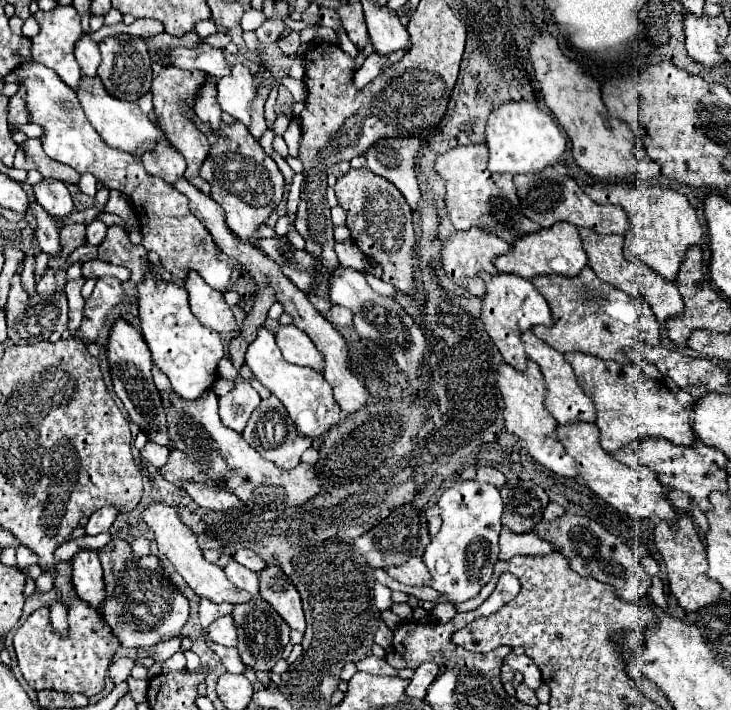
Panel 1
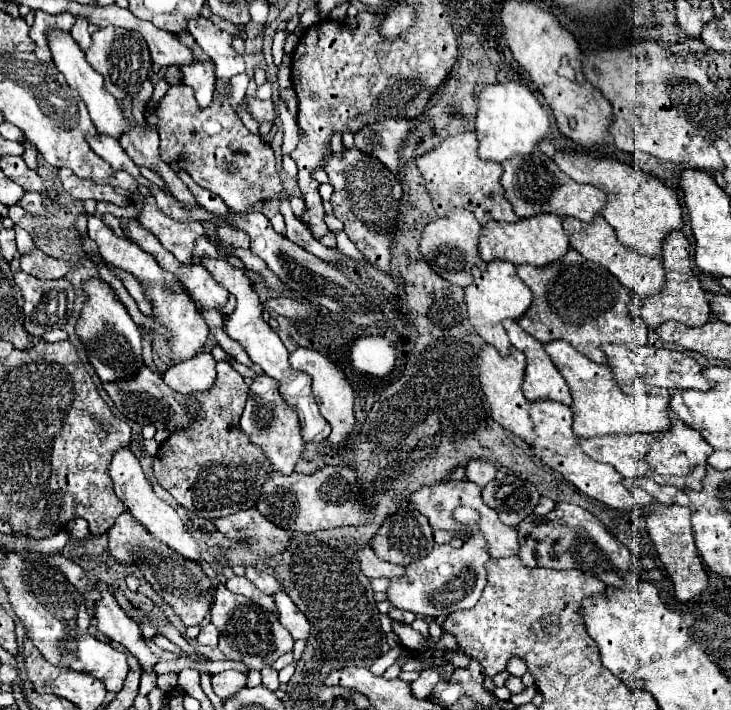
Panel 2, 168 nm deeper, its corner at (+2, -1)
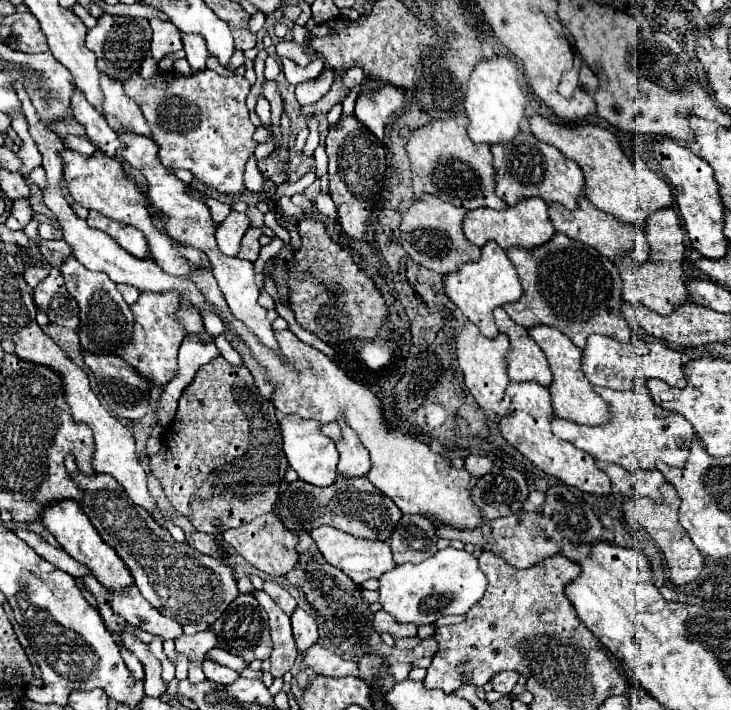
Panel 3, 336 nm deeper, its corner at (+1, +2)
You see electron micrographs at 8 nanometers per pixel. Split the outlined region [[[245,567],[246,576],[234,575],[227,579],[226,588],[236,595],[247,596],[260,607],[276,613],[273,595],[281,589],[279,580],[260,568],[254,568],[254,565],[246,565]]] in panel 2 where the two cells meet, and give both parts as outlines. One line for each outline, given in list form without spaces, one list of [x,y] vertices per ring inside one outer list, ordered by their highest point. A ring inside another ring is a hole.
[[[254,565],[245,567],[246,578],[252,581],[264,594],[275,595],[281,589],[279,580],[276,580],[272,574],[264,572],[260,568],[254,568]]]
[[[234,575],[232,578],[227,579],[225,586],[234,594],[247,596],[248,599],[256,602],[260,607],[267,608],[269,612],[276,613],[273,595],[264,594],[264,592],[257,588],[246,576]]]

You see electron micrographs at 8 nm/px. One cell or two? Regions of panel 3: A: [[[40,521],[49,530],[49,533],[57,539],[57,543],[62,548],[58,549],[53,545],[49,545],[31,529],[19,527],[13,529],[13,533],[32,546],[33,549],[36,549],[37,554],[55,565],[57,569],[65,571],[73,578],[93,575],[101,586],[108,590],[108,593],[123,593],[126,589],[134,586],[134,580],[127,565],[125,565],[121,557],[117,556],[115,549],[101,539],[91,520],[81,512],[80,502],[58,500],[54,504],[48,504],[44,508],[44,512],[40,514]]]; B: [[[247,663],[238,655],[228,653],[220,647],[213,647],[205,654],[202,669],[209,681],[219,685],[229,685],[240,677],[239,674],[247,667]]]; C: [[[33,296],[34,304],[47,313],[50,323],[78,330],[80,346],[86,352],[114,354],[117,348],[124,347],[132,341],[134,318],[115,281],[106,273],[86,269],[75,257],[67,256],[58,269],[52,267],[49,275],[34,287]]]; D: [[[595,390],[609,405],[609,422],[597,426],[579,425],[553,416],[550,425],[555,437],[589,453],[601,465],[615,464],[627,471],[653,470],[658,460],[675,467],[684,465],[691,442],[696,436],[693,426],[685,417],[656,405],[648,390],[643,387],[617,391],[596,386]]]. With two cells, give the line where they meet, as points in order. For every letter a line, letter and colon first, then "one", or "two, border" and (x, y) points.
A: two, border (62, 547), (77, 560), (92, 574)
B: two, border (205, 660), (215, 660), (239, 673)
C: two, border (58, 268), (66, 290), (78, 306), (78, 329)
D: one

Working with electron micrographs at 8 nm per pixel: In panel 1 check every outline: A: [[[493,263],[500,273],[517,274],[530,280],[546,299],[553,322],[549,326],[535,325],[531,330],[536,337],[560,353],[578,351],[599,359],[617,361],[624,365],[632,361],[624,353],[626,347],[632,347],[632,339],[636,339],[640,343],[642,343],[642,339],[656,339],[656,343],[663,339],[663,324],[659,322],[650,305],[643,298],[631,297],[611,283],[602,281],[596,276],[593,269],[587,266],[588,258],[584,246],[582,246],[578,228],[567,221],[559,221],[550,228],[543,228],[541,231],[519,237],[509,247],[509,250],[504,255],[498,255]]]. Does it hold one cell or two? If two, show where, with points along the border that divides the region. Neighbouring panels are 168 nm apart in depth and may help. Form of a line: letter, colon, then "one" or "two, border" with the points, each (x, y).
A: two, border (587, 266), (572, 276), (549, 273), (536, 274), (529, 279)

